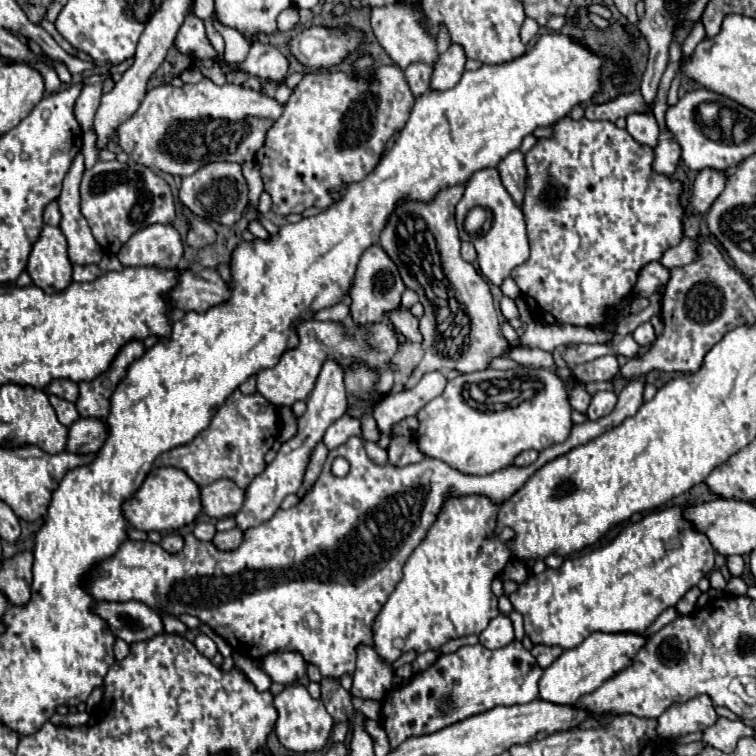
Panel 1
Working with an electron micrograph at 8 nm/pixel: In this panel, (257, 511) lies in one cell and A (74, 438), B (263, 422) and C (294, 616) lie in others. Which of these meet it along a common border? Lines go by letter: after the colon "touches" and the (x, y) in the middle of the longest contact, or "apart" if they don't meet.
A: apart
B: touches (256, 475)
C: touches (264, 521)

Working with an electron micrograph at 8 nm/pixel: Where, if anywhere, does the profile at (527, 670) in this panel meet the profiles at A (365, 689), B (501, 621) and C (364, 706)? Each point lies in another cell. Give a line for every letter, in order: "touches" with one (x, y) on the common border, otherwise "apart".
A: touches (389, 692)
B: touches (496, 647)
C: touches (379, 710)

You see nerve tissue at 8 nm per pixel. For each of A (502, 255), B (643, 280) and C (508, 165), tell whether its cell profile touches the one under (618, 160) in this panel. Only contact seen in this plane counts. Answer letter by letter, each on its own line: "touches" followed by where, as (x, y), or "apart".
A: touches (527, 239)
B: touches (638, 273)
C: touches (525, 180)

